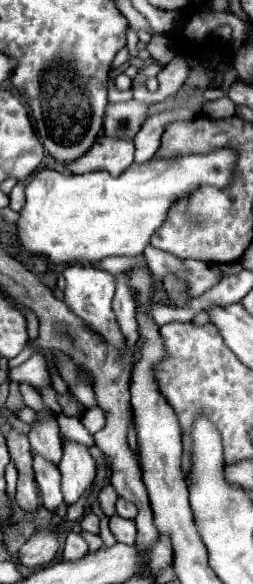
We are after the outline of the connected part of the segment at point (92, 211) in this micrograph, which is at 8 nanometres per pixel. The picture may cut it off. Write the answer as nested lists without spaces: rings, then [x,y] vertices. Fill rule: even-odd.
[[[218,149],[208,155],[186,155],[172,161],[160,159],[142,165],[134,163],[118,177],[112,177],[108,171],[94,171],[86,175],[64,175],[54,169],[40,169],[26,185],[26,205],[22,207],[20,217],[16,221],[18,243],[30,255],[44,255],[52,265],[62,265],[70,261],[96,263],[100,259],[114,255],[118,257],[142,255],[152,233],[166,219],[166,211],[172,205],[172,201],[188,195],[200,185],[228,187],[234,171],[234,161],[236,153],[232,149]]]

